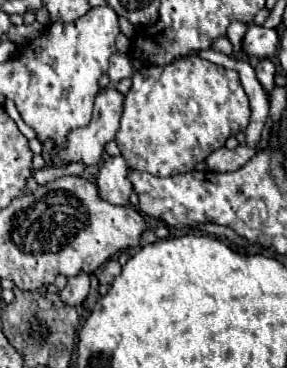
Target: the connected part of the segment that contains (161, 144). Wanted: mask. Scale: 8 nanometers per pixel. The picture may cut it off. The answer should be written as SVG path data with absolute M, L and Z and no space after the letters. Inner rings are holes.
M191 54L167 66L147 66L133 74L131 90L123 100L121 128L115 142L131 170L149 172L153 176L175 176L191 172L197 162L203 162L213 150L223 148L229 136L243 132L249 124L249 116L249 98L241 86L239 74Z

